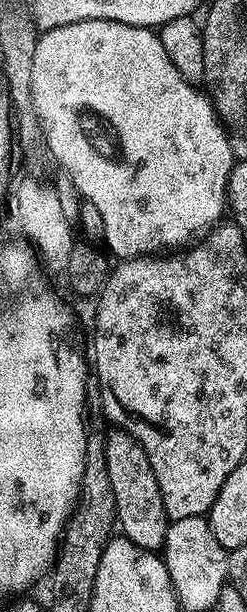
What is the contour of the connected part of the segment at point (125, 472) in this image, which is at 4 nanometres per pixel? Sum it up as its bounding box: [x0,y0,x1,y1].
[105,428,170,551]

